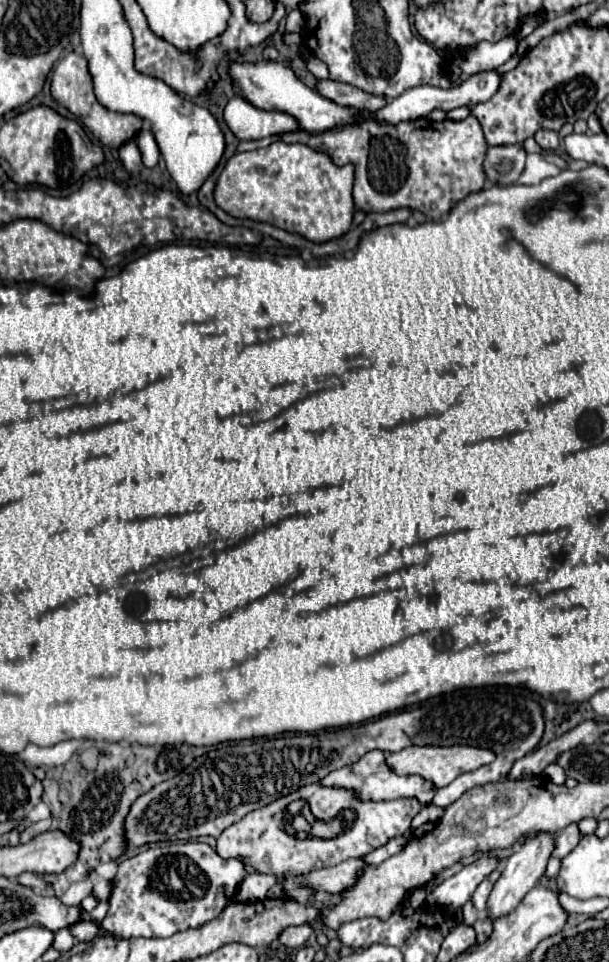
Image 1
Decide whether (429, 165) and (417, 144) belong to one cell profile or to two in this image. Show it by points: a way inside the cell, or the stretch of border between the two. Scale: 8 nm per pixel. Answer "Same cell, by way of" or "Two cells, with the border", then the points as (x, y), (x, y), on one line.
Same cell, by way of (429, 162)

